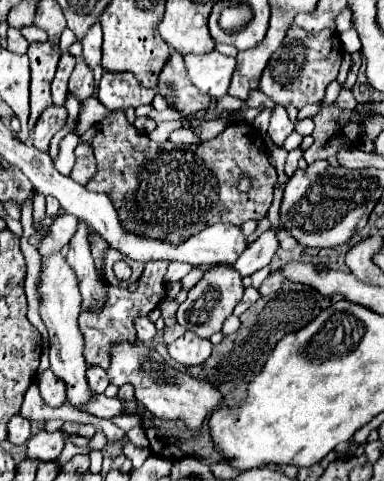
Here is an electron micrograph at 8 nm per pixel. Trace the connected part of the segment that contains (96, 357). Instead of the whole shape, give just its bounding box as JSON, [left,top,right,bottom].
[79,262,167,370]

